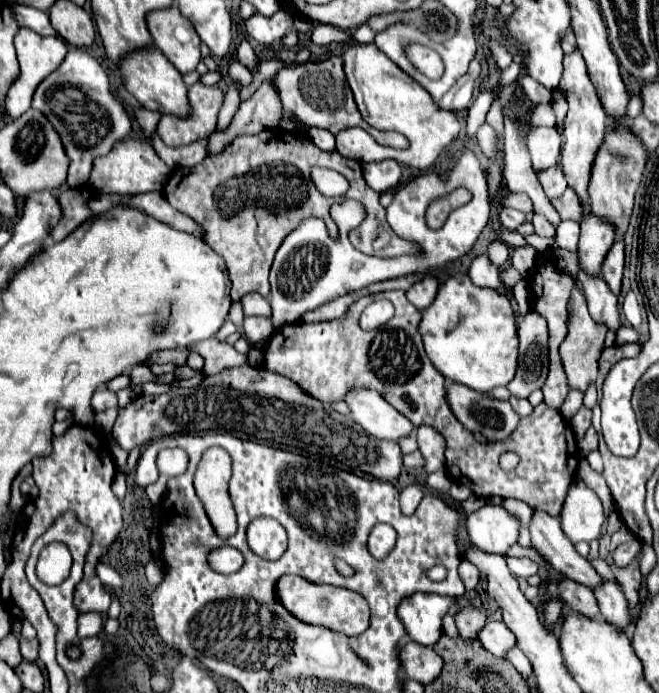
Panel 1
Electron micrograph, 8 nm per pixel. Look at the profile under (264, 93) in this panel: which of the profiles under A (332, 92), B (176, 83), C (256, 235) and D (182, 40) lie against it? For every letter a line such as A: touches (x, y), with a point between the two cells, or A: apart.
A: touches (279, 96)
B: apart
C: touches (243, 134)
D: apart

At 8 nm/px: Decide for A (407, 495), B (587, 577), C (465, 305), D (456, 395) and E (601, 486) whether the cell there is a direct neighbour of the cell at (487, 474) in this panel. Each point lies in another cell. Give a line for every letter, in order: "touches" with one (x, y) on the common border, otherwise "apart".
A: apart
B: touches (546, 512)
C: touches (426, 351)
D: touches (454, 413)
E: touches (577, 466)

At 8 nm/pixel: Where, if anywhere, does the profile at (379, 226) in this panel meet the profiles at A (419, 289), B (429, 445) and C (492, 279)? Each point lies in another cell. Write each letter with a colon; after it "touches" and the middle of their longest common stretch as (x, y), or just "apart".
A: apart
B: apart
C: apart

